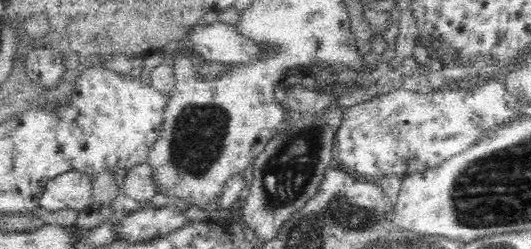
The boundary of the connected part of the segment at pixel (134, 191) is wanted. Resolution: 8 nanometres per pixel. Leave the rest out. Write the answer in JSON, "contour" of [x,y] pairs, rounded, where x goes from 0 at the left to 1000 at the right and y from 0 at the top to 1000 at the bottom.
{"contour":[[[277,651],[250,667],[232,723],[230,759],[239,787],[267,815],[284,803],[298,775],[286,671]]]}

